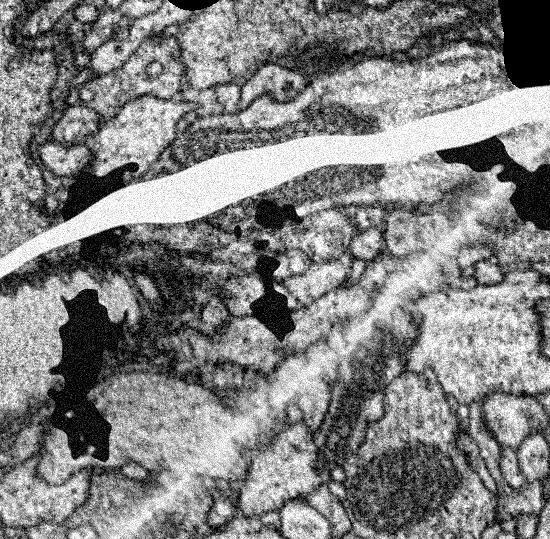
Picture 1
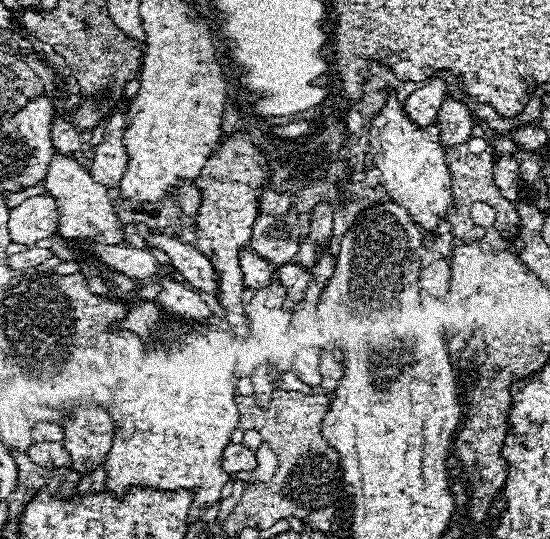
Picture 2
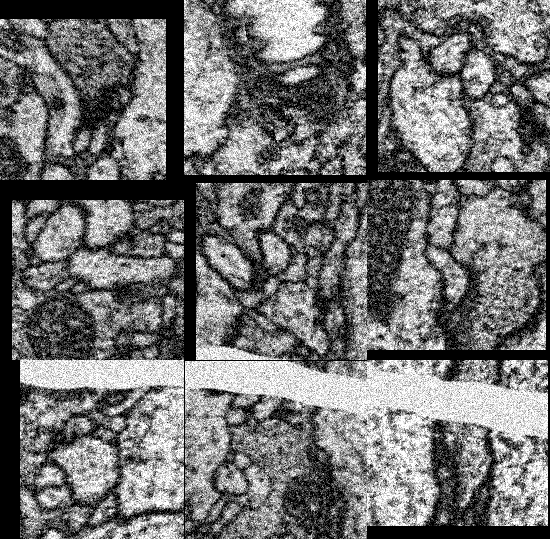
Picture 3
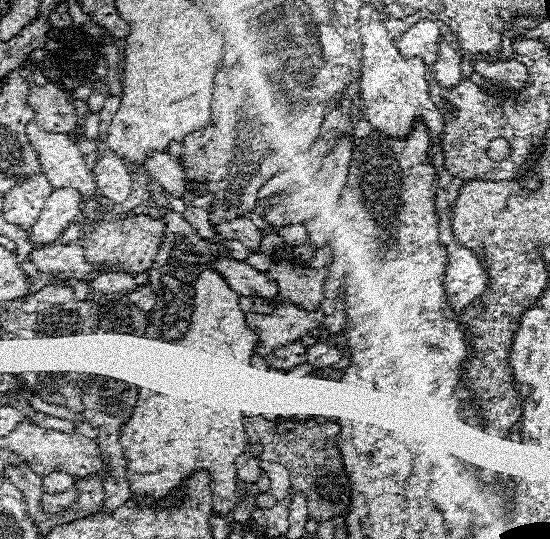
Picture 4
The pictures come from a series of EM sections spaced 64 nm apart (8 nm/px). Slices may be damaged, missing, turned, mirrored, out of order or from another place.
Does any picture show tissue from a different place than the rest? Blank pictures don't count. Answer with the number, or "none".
none

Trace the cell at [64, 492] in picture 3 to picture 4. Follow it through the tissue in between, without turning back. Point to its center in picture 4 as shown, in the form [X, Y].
[51, 504]

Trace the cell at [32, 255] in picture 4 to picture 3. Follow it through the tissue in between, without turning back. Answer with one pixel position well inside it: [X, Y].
[105, 272]

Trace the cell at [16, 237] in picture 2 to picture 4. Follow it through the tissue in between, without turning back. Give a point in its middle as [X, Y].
[65, 206]

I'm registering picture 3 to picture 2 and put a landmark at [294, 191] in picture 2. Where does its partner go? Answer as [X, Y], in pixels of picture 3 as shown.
[303, 156]

